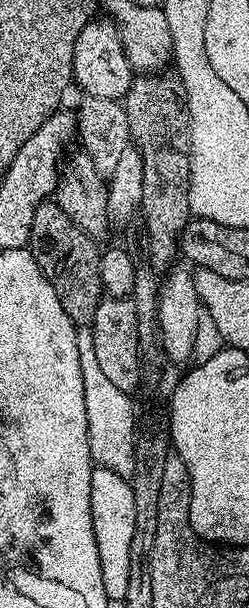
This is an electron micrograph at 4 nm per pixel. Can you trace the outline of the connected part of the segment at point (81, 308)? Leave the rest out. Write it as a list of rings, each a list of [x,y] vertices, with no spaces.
[[[46,200],[34,212],[34,224],[32,235],[28,237],[28,246],[38,268],[42,268],[54,292],[58,292],[58,300],[66,316],[70,316],[70,320],[80,328],[91,323],[101,298],[105,297],[100,275],[102,250],[92,242],[95,242],[93,235],[82,232],[82,228],[78,228],[78,224],[74,224],[74,220],[66,216],[66,212],[62,212],[55,200]]]

